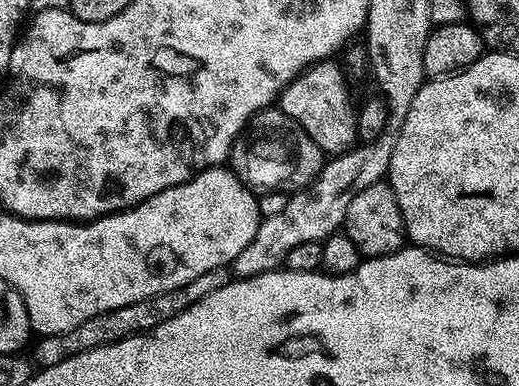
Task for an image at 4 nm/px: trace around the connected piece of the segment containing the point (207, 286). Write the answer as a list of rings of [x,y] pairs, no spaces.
[[[228,267],[213,268],[205,272],[205,276],[197,276],[197,280],[189,280],[189,284],[181,284],[181,288],[173,288],[173,292],[161,292],[156,298],[137,300],[137,304],[129,304],[125,308],[113,308],[109,312],[101,312],[101,316],[89,316],[85,324],[77,324],[77,328],[69,332],[42,335],[35,346],[34,365],[42,368],[61,364],[61,360],[69,360],[69,356],[77,356],[77,352],[89,352],[93,348],[101,348],[105,344],[113,344],[122,338],[130,338],[133,334],[143,334],[146,330],[157,328],[157,324],[165,324],[165,320],[173,320],[177,312],[185,312],[185,308],[209,296],[209,292],[217,292],[217,288],[225,288],[225,284],[229,284],[232,280],[233,274]]]

